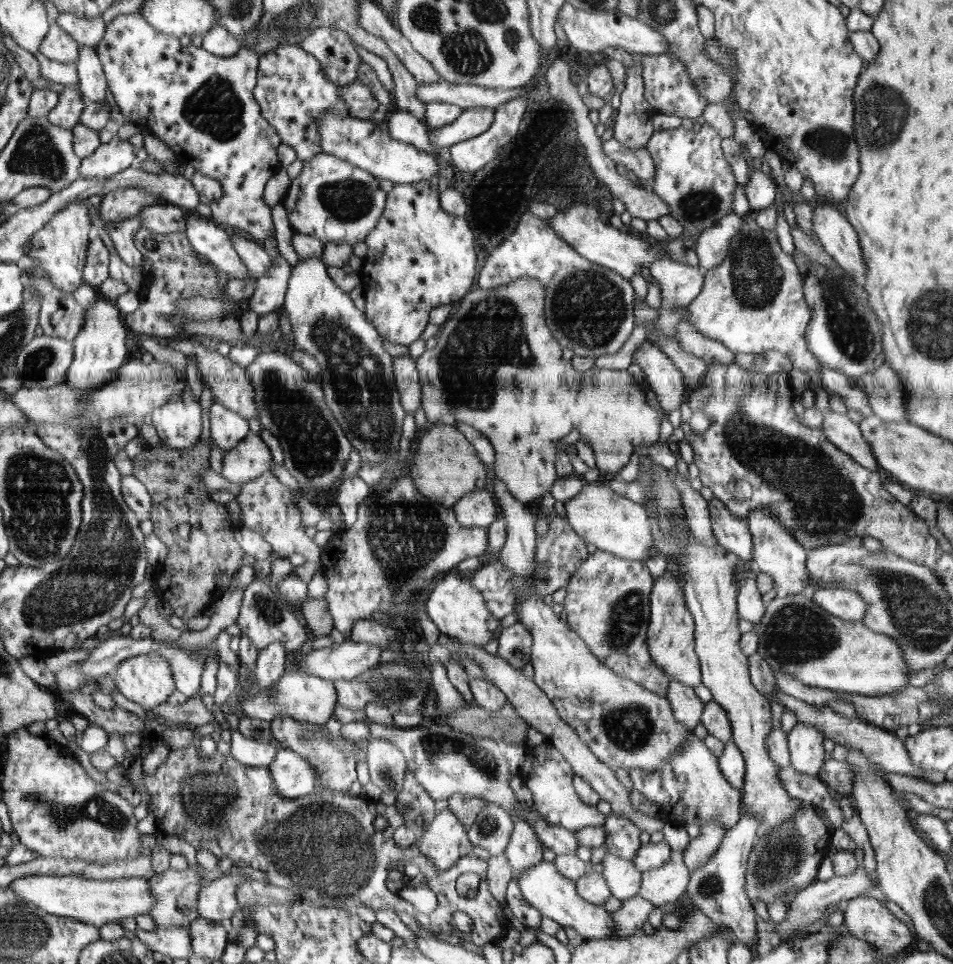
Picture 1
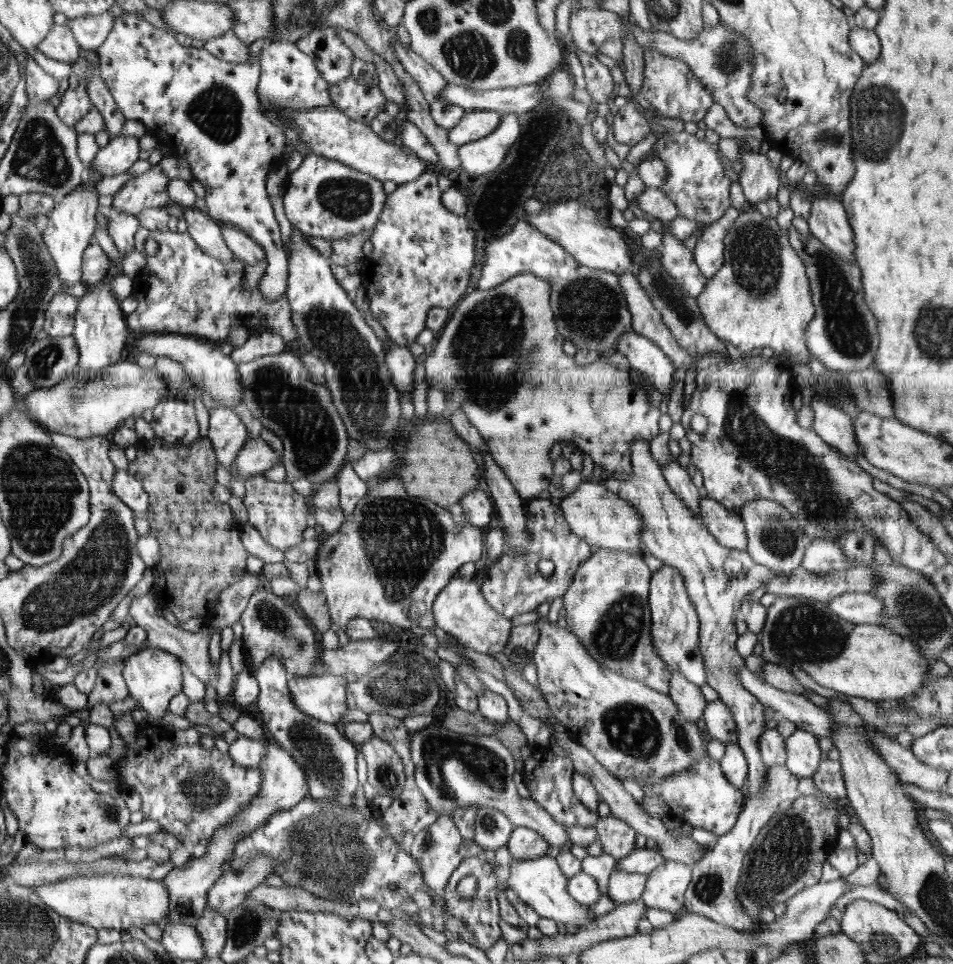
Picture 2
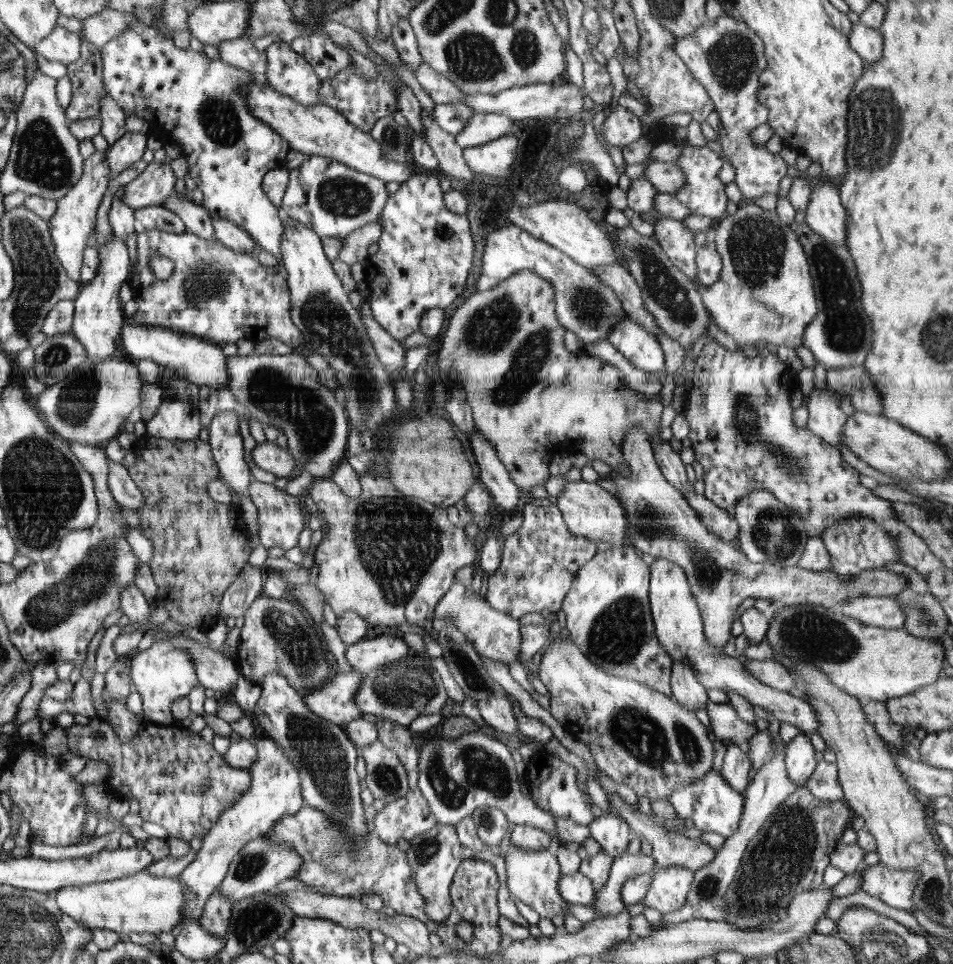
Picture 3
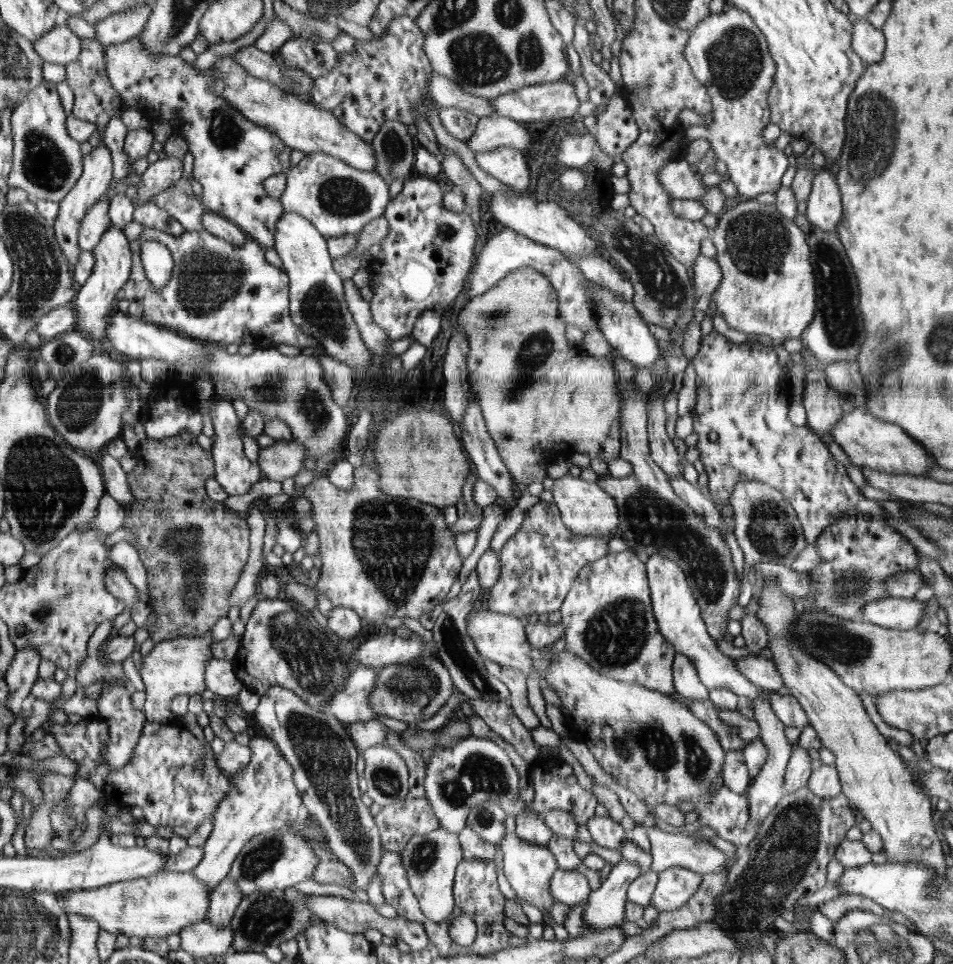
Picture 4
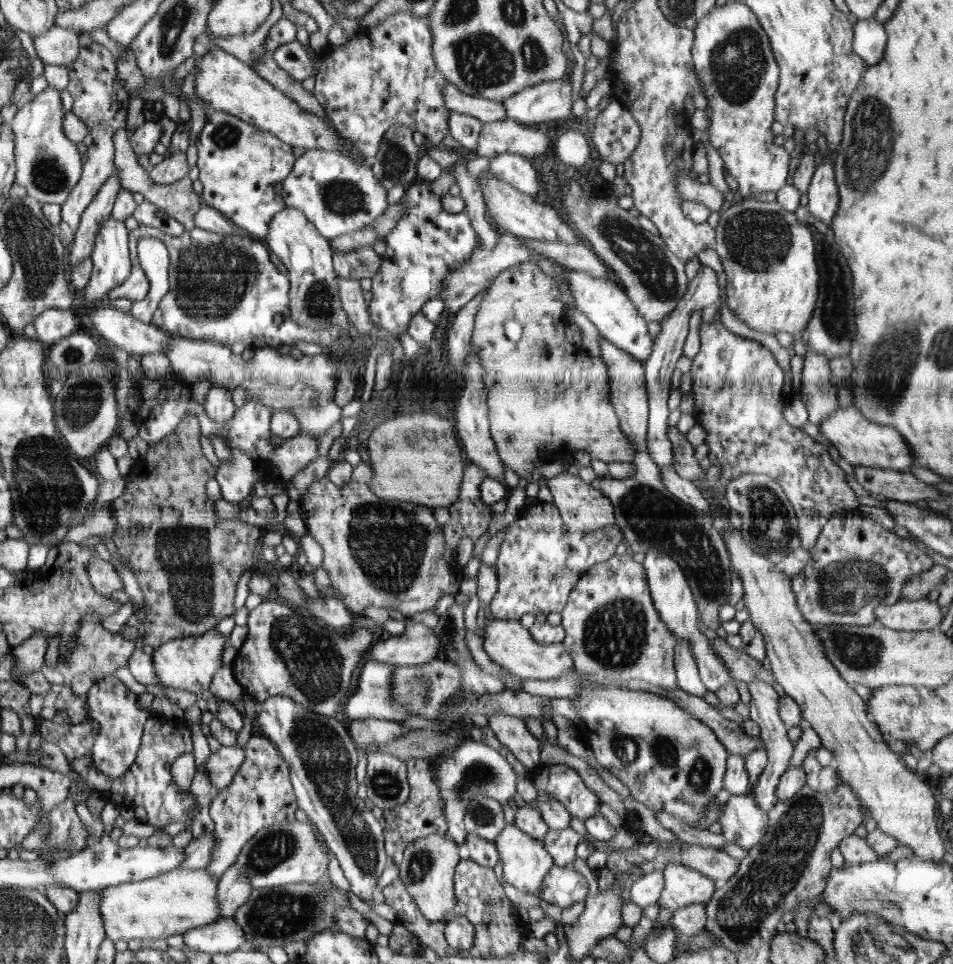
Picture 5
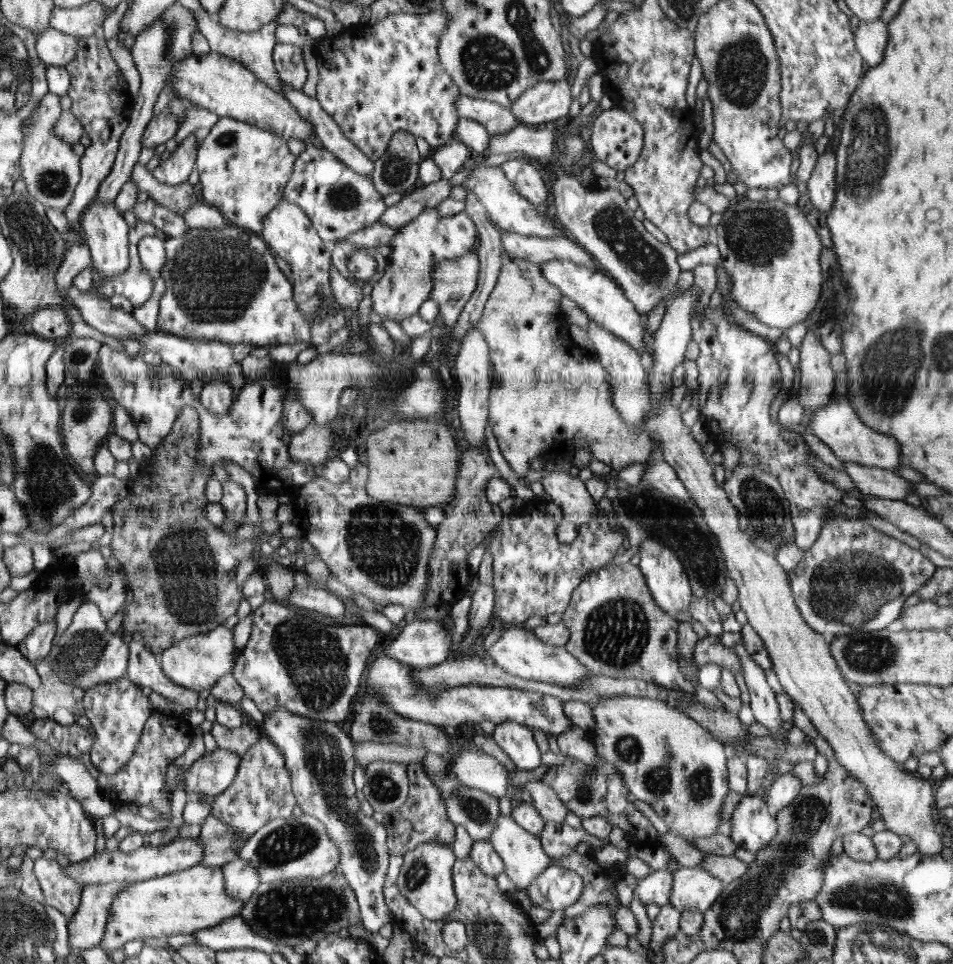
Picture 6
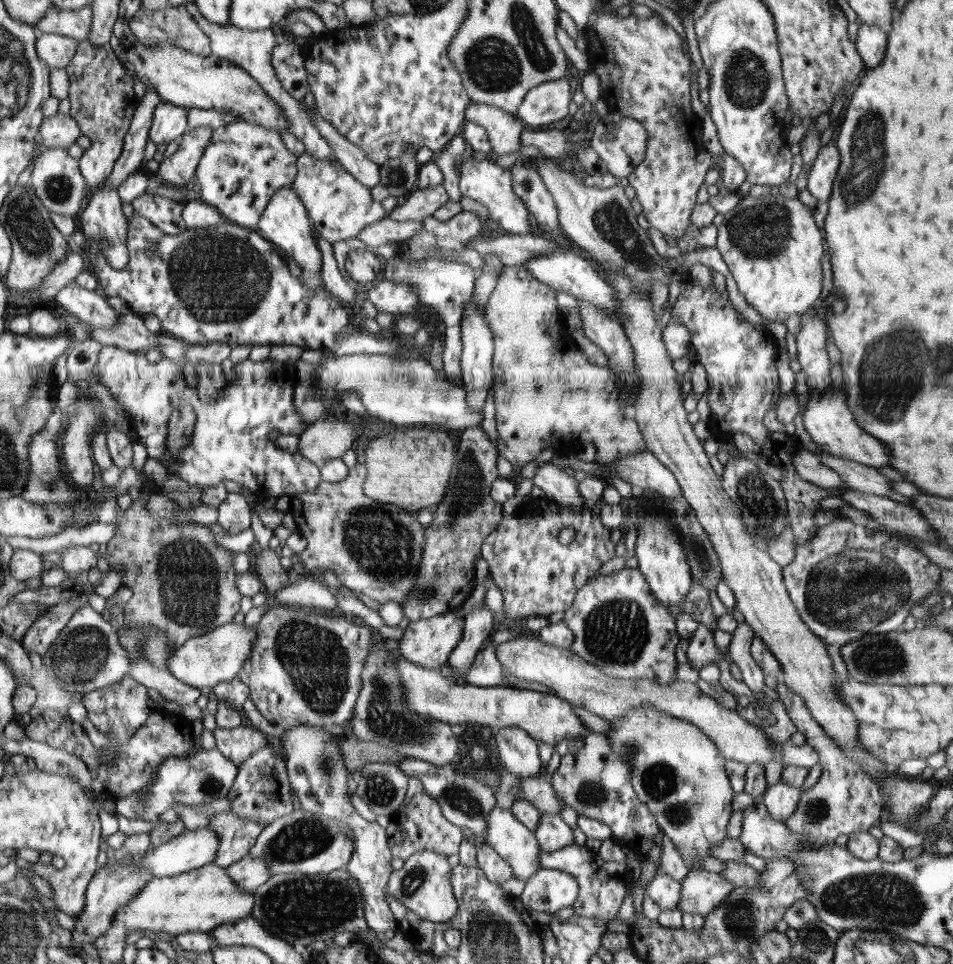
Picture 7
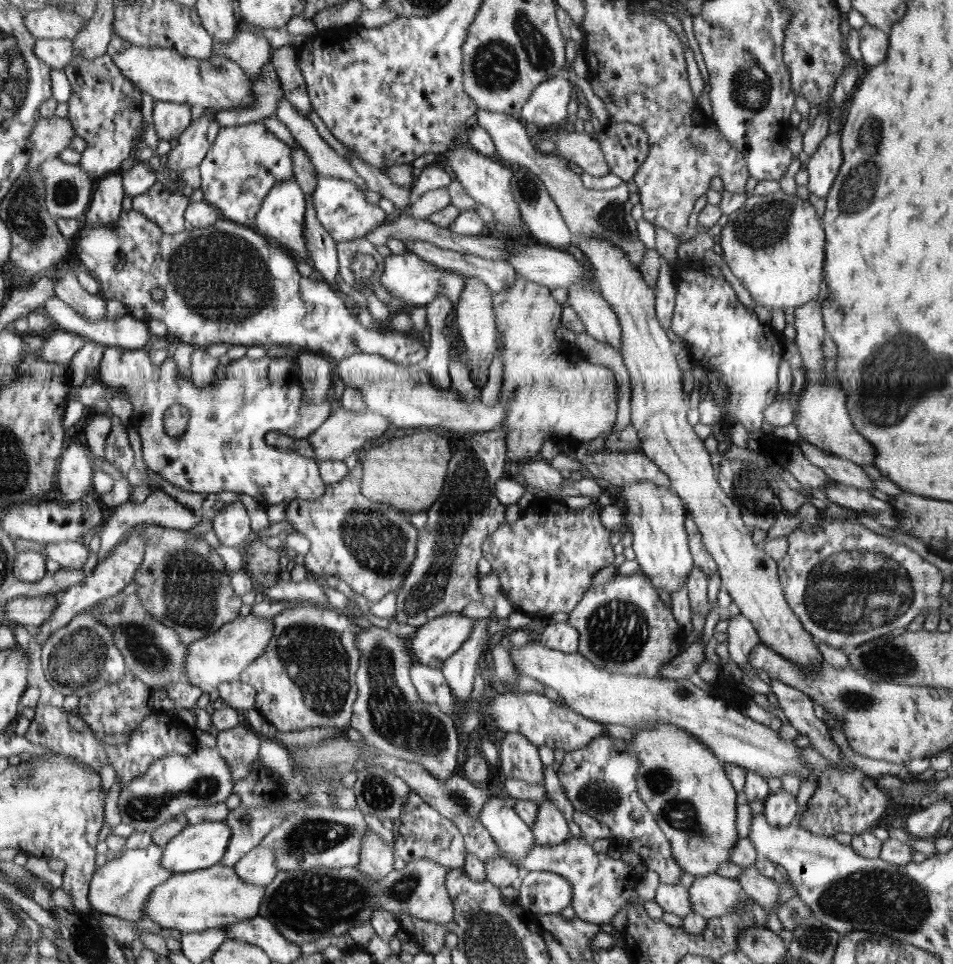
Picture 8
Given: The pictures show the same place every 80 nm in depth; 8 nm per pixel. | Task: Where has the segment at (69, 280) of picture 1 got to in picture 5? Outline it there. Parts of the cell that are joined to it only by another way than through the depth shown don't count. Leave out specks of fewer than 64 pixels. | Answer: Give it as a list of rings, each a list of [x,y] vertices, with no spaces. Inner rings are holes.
[[[87,33],[79,35],[79,56],[68,66],[69,84],[67,92],[72,96],[72,113],[89,126],[89,134],[93,138],[93,145],[82,154],[82,172],[79,181],[70,192],[68,200],[61,206],[61,219],[58,223],[62,242],[70,247],[84,215],[86,208],[93,203],[94,197],[101,191],[103,184],[114,175],[116,167],[116,146],[114,134],[122,128],[126,129],[128,120],[128,100],[130,94],[124,89],[124,83],[118,79],[118,64],[104,46],[96,44]]]

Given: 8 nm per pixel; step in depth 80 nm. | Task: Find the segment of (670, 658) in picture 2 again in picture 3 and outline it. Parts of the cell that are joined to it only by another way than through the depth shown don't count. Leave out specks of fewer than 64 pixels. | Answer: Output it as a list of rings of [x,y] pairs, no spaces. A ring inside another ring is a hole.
[[[665,559],[654,560],[654,564],[650,567],[649,600],[655,635],[663,651],[667,652],[673,662],[687,664],[690,670],[694,671],[698,683],[702,684],[704,689],[734,690],[736,694],[746,697],[753,705],[762,706],[778,720],[796,726],[805,734],[818,732],[819,720],[808,701],[792,696],[788,690],[778,691],[762,684],[744,668],[740,659],[730,657],[724,652],[718,654],[717,650],[707,643],[703,631],[704,621],[702,621],[697,601],[692,595],[682,568]]]

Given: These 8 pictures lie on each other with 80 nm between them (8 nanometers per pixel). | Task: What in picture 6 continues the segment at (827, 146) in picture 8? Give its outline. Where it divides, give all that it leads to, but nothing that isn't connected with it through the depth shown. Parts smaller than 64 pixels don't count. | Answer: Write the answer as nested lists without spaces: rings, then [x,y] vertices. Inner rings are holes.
[[[829,147],[823,155],[817,158],[811,177],[806,182],[808,185],[807,194],[810,195],[814,211],[820,210],[820,212],[828,215],[828,212],[832,209],[836,189],[835,172],[835,153]]]

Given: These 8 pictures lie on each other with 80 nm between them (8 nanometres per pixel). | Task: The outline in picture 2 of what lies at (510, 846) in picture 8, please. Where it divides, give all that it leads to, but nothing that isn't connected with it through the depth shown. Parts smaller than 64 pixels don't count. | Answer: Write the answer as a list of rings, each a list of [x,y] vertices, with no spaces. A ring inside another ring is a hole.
[[[539,856],[532,860],[512,860],[508,887],[520,900],[531,906],[542,918],[549,918],[562,924],[575,924],[579,928],[592,924],[596,917],[590,913],[588,905],[573,899],[568,892],[569,878],[562,874],[555,857]]]

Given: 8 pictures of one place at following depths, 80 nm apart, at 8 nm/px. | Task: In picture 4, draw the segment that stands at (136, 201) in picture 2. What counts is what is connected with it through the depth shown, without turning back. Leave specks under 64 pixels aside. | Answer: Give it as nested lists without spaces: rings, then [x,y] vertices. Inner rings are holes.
[[[166,157],[158,159],[156,162],[149,164],[146,171],[141,175],[141,181],[137,186],[138,200],[136,205],[150,203],[152,197],[166,191],[182,176],[182,159]]]

